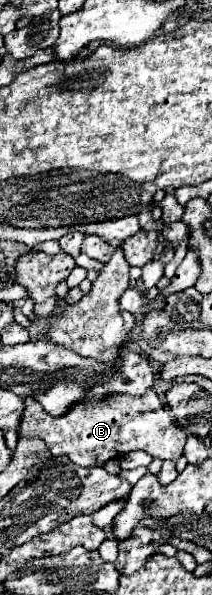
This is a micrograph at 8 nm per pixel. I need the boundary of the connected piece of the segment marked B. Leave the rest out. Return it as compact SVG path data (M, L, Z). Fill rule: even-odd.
M153 388L141 398L113 396L97 404L83 402L61 418L47 414L37 400L25 398L25 412L17 432L21 438L43 438L53 456L67 456L71 462L85 468L105 466L107 460L119 458L131 450L143 450L153 458L177 462L183 456L183 446L187 442L187 432L171 420L169 410Z

